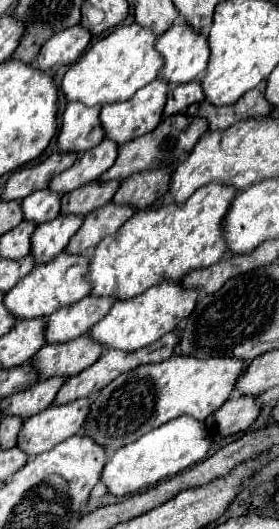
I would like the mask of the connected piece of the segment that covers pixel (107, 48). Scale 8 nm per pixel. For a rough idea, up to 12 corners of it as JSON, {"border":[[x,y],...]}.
{"border":[[119,25],[65,73],[69,101],[131,99],[163,67],[155,33]]}

